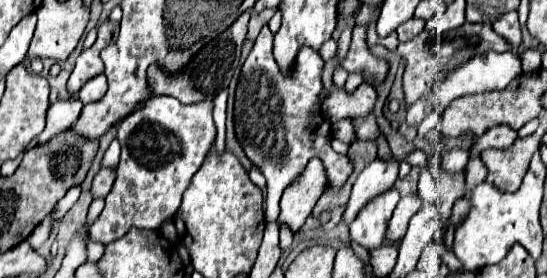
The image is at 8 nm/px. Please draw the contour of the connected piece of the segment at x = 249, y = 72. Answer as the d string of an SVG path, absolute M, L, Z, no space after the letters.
M264 26L264 30L260 32L260 36L254 42L254 48L250 52L250 56L246 58L244 66L242 66L242 74L240 74L240 82L236 88L236 104L234 104L234 128L236 128L236 138L242 144L244 154L248 156L248 160L252 162L252 166L256 166L264 178L266 178L266 220L276 220L278 216L278 204L282 198L284 188L288 188L298 176L300 172L304 172L306 164L310 158L320 158L324 168L326 168L326 186L332 190L340 190L340 186L344 186L344 182L348 180L348 176L354 170L354 164L348 156L342 156L338 152L332 150L330 142L332 142L332 124L322 116L320 112L320 94L322 94L322 84L320 84L320 72L324 67L324 61L310 47L305 46L297 55L297 77L295 69L290 75L284 74L274 56L272 56L272 32L268 30L268 26Z

